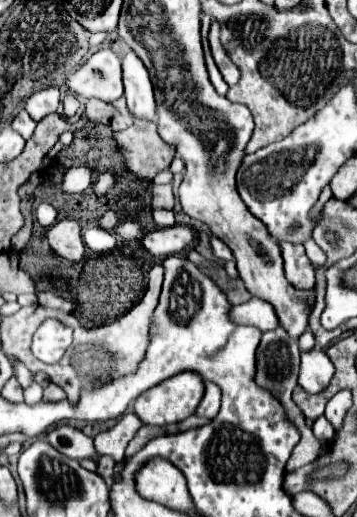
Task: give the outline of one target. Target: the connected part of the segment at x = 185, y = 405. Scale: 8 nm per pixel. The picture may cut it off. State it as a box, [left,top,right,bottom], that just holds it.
[134,373,204,425]

